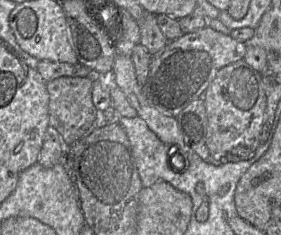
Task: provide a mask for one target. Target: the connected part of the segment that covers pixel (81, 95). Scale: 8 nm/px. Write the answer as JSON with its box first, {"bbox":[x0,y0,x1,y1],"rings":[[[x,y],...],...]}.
{"bbox":[47,77,100,147],"rings":[[[60,77],[47,82],[49,94],[49,126],[56,129],[62,136],[67,147],[88,135],[100,122],[100,111],[92,101],[92,77]]]}

